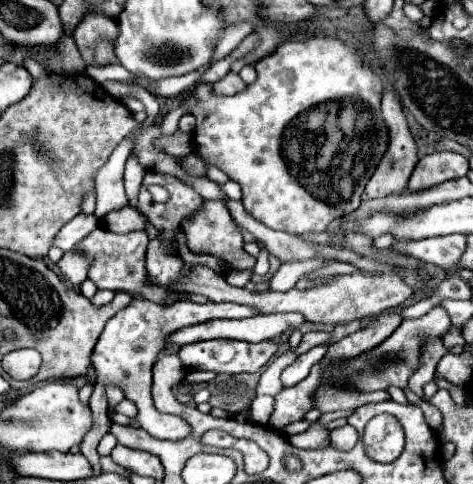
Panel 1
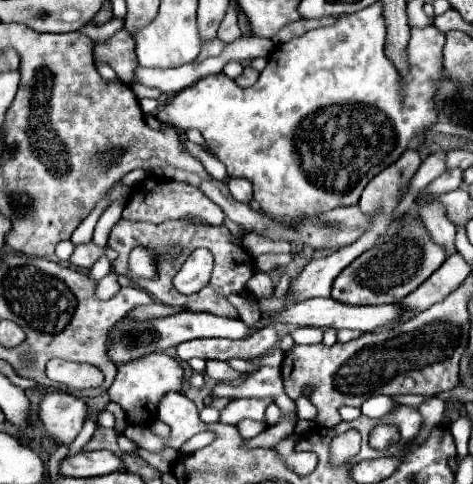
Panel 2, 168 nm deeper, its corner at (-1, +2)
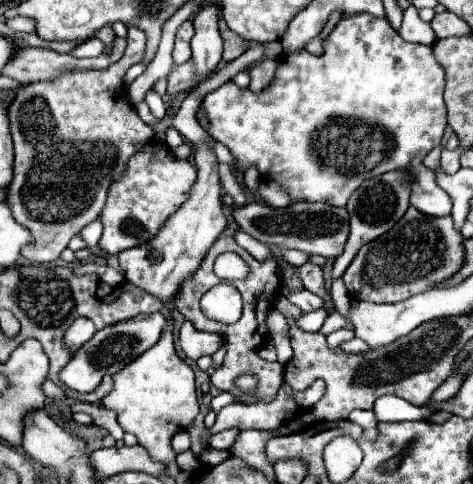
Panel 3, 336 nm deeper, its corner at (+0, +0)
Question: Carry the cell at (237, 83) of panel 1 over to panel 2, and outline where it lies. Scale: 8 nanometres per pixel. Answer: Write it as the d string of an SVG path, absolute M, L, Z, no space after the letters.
M246 66L246 68L244 68L244 74L240 74L234 82L236 82L238 86L242 86L242 88L248 88L248 86L252 86L256 80L258 80L258 72L252 70L250 66Z

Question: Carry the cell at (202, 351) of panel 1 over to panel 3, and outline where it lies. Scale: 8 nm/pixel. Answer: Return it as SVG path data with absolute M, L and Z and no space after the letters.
M185 322L181 326L181 332L179 332L179 342L181 342L181 348L183 352L197 360L201 356L211 356L219 350L221 346L221 338L217 334L209 334L209 332L199 332L195 330L195 326L191 322Z

